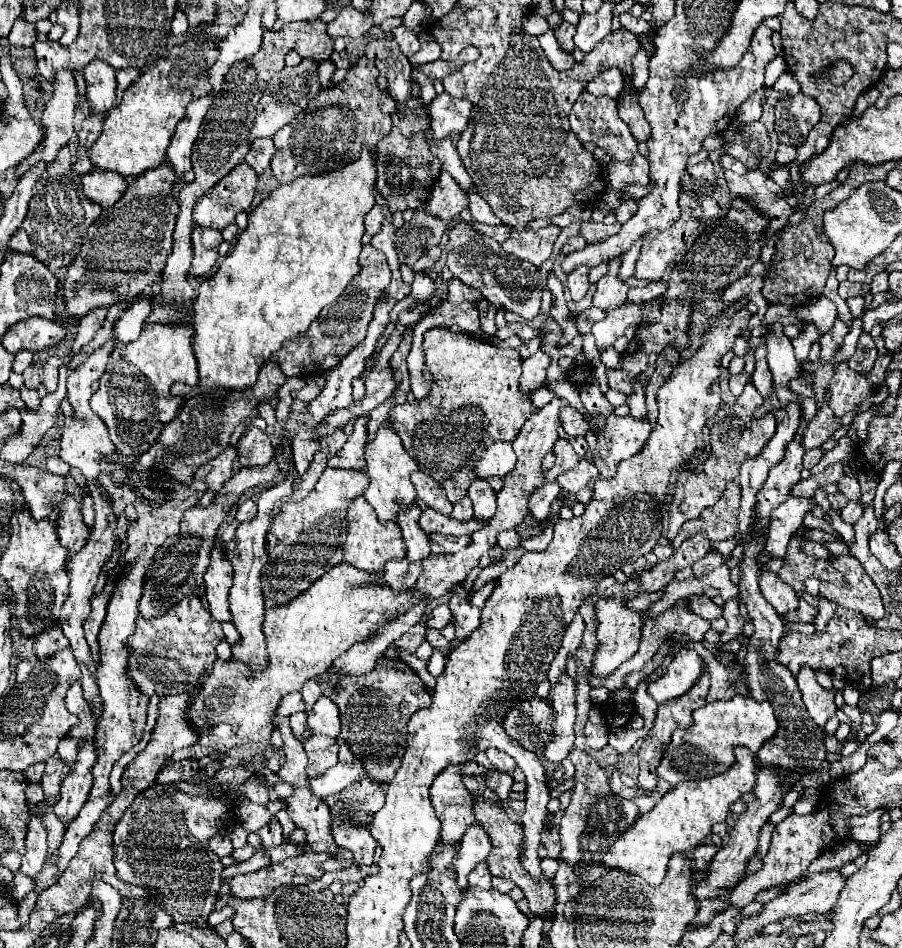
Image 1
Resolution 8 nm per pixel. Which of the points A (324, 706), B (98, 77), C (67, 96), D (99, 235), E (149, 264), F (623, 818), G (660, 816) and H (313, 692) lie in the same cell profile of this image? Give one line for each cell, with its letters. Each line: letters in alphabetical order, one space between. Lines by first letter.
A
B
C
D E
F
G
H

